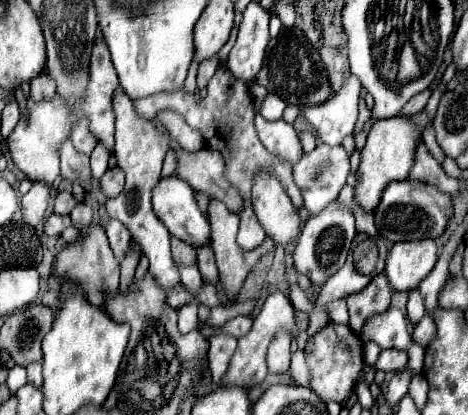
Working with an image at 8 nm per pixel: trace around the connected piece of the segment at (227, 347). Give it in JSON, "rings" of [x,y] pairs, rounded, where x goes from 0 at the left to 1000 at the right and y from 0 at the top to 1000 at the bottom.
{"rings":[[[459,810],[447,819],[442,863],[447,863],[447,892],[459,930],[472,925],[502,839],[506,839],[506,819],[498,810]]]}

